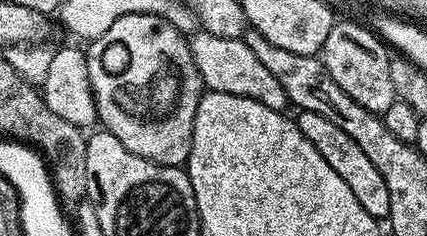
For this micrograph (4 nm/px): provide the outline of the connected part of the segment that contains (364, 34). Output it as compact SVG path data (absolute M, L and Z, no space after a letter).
M339 20L329 32L321 51L321 61L324 68L337 80L341 92L353 96L361 108L369 108L369 112L383 115L389 104L397 101L393 80L389 73L389 64L393 57L387 43L383 41L370 27L362 21Z

